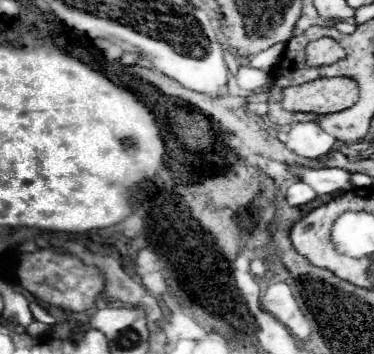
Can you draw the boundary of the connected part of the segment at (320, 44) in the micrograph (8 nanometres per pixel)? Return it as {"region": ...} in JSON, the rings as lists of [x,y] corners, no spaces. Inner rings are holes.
{"region":[[[324,37],[324,39],[318,39],[316,43],[310,43],[306,47],[306,59],[308,59],[308,65],[330,65],[330,63],[336,63],[338,59],[344,57],[344,49],[330,37]]]}

